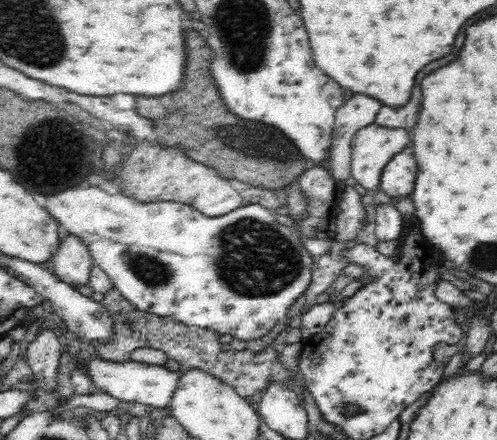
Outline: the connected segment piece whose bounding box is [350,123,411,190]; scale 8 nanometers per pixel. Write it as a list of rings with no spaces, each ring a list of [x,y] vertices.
[[[376,123],[358,130],[351,140],[351,175],[367,190],[379,189],[384,166],[404,145],[411,142],[410,131],[404,128],[382,128]]]

